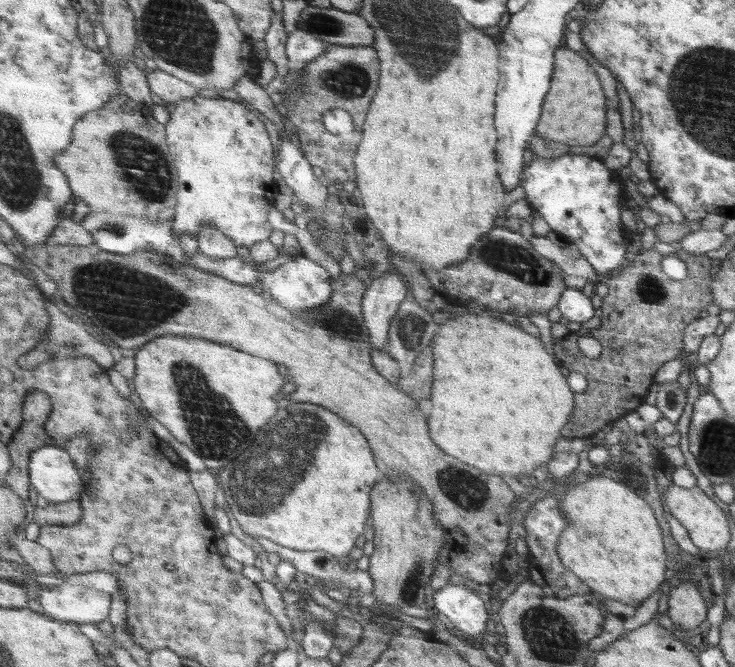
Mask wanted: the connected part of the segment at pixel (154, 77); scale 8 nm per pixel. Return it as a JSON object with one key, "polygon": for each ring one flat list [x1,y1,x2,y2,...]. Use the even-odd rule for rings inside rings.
{"polygon":[[159,67,150,72,149,81,152,90,172,107,180,104,182,100,190,100,200,94,201,88,199,86,182,80]]}

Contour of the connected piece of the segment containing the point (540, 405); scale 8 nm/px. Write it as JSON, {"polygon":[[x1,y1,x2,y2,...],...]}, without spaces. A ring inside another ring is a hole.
{"polygon":[[483,312,481,314,466,313,459,316,451,316,444,324,440,324,438,332,431,341,431,348,435,354,435,364,433,370,433,384,431,395,428,397,432,401,432,413,427,418,430,426,430,436,436,446,444,453,460,458,462,462,468,462,470,466,476,466,478,470,486,474,498,474,498,476,514,476,521,480,528,480,533,470,548,462,555,453,556,442,562,437,562,431,567,424,568,419,574,414,575,400,572,400,572,390,566,384,566,378,560,372,560,366,554,362,554,358,546,352,542,346,542,341,537,337,530,335,518,327,510,318,492,317,490,314]]}

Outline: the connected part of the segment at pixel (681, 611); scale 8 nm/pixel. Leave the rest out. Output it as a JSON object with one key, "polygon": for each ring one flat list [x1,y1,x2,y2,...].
{"polygon":[[678,582,674,586,668,586,669,600,666,614,669,615,672,622,676,624,678,630,694,630,706,620,706,604,702,596,696,592,694,584]]}

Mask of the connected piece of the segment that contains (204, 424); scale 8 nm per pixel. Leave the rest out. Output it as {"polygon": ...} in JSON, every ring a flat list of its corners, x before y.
{"polygon":[[168,334,148,342,136,354,137,375,133,387,148,412,162,423,187,448,200,454,210,469,223,469,252,445,252,438,270,422,278,411,278,394,286,378,278,374,278,366,270,360,256,358,235,347,196,336]]}

